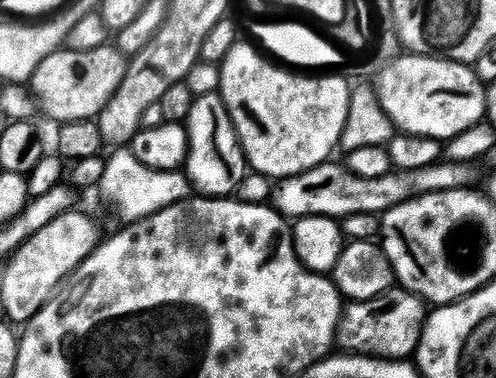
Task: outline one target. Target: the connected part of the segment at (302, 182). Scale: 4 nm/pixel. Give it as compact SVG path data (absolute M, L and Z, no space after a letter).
M325 163L305 173L283 178L274 193L275 208L288 219L301 217L354 219L360 215L358 213L383 215L394 207L427 193L463 189L472 177L467 164L437 163L414 174L393 171L378 179L362 179L351 173L343 164L332 164Z

